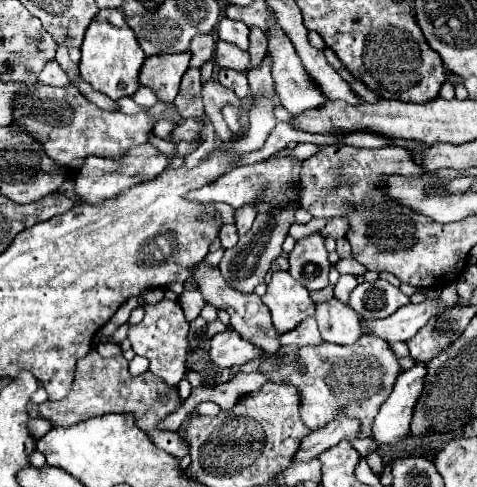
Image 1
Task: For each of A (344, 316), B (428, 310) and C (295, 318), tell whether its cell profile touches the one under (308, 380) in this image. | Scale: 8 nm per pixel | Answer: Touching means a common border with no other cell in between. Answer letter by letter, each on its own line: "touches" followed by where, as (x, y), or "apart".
A: touches (341, 344)
B: touches (376, 335)
C: apart

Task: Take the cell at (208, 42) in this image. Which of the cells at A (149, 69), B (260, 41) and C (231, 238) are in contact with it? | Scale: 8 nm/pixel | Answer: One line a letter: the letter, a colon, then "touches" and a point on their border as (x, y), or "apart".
A: touches (191, 57)
B: apart
C: apart

